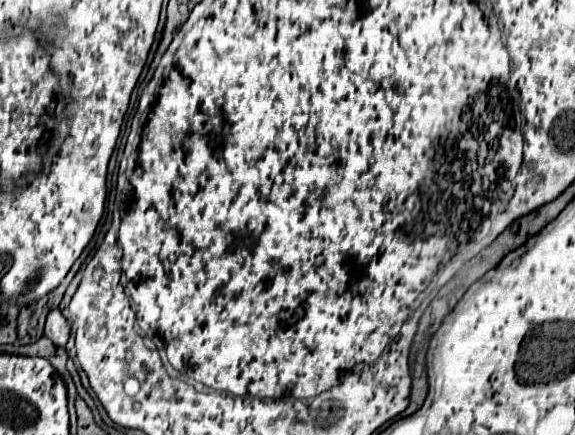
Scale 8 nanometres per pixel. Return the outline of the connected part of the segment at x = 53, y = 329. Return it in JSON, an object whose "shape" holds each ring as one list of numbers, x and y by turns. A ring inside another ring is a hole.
{"shape":[[51,310,47,314,47,324,45,324,45,336,49,340,53,340,53,344,57,346,65,346,71,334,71,326,67,324,67,320,63,318,61,310]]}

